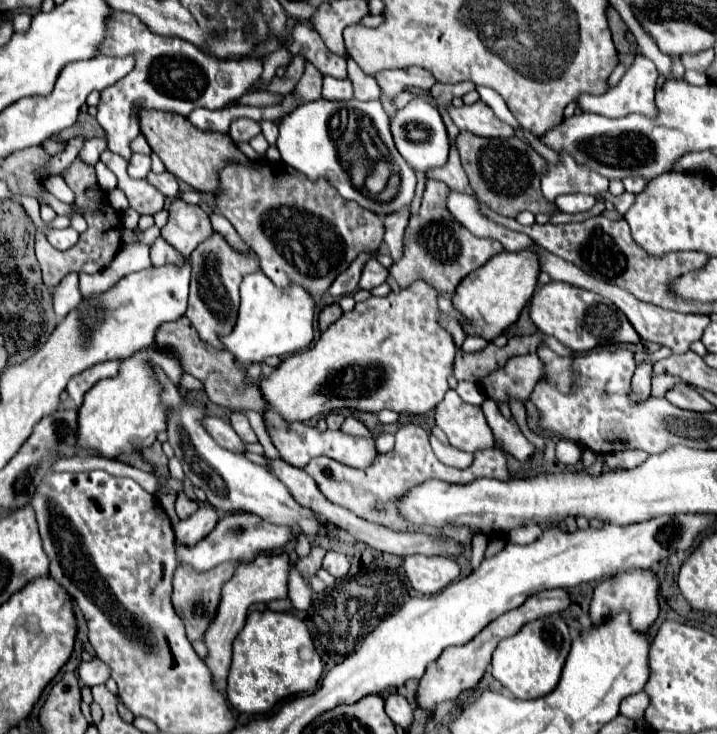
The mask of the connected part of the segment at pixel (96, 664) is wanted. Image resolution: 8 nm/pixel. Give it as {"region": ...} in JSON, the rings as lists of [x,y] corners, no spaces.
{"region":[[[98,657],[88,661],[88,663],[80,663],[78,667],[78,677],[82,681],[82,685],[86,687],[96,687],[96,685],[102,685],[106,683],[106,679],[110,677],[108,673],[108,665],[104,661],[100,661]]]}

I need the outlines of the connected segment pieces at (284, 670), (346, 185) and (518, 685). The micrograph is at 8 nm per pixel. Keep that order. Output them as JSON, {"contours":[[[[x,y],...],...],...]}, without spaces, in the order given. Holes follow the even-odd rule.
{"contours":[[[[254,611],[234,641],[226,689],[228,701],[240,713],[268,713],[286,697],[312,693],[320,681],[320,675],[322,661],[304,621],[288,612]]],[[[308,101],[290,115],[282,117],[278,121],[278,131],[280,133],[276,139],[276,147],[282,155],[282,161],[308,175],[308,179],[328,179],[344,199],[352,199],[378,215],[394,213],[412,203],[416,175],[412,167],[398,155],[390,133],[390,119],[388,115],[384,115],[380,101]],[[380,157],[390,159],[396,169],[396,177],[406,177],[406,181],[398,183],[398,191],[390,201],[380,201],[378,197],[370,195],[370,189],[366,189],[366,177],[372,175],[372,169]]],[[[542,617],[524,625],[516,635],[498,643],[492,655],[492,675],[508,687],[518,699],[538,699],[548,695],[560,679],[566,655],[570,651],[570,633],[562,617]]]]}

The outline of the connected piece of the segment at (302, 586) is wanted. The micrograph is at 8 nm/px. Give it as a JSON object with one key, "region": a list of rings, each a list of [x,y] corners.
{"region":[[[294,569],[290,573],[288,579],[288,599],[292,601],[294,609],[308,609],[310,607],[310,599],[312,599],[312,589],[308,587],[308,583],[304,581],[304,577]]]}

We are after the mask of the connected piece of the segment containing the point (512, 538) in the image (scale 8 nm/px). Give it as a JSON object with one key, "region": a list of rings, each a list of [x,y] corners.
{"region":[[[534,523],[524,525],[524,527],[516,527],[516,529],[512,529],[512,531],[508,533],[508,541],[510,541],[510,543],[530,543],[532,539],[536,539],[536,535],[538,535],[540,531],[542,531],[542,529],[540,529],[538,525],[534,525]]]}

